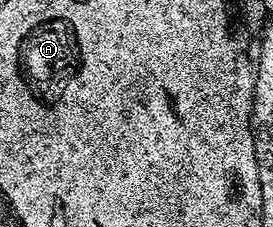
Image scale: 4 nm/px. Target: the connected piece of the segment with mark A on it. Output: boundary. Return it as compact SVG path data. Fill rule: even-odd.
M44 16L44 20L36 20L16 43L16 76L20 76L24 92L28 92L28 97L40 104L40 108L58 107L60 100L64 100L64 92L68 92L68 84L80 76L80 68L84 68L84 48L80 48L76 24L64 20L64 16Z

